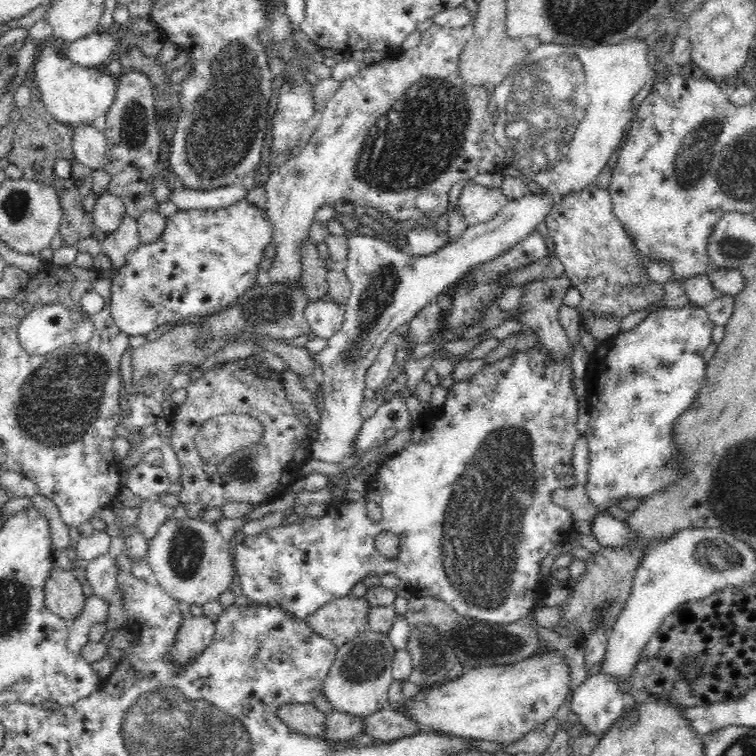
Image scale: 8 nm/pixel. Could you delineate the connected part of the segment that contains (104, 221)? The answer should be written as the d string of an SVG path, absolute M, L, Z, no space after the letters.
M106 189L98 196L96 204L94 204L94 211L91 213L91 218L96 229L108 234L118 230L126 215L127 211L121 199Z

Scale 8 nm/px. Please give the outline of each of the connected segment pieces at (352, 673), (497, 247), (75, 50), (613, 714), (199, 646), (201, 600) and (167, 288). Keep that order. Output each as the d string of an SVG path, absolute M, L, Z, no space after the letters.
M368 629L340 645L322 688L333 710L360 716L389 708L388 691L393 680L392 664L396 653L387 634L374 633Z
M546 190L542 194L526 194L507 203L492 221L468 227L457 241L424 256L389 245L382 236L347 232L348 254L342 268L352 292L344 304L345 317L341 329L327 338L326 348L315 357L324 374L324 408L318 425L319 434L311 444L312 459L337 463L354 455L353 442L365 422L360 414L365 400L365 376L382 347L396 333L396 328L409 323L428 303L434 302L452 284L456 284L472 266L490 262L534 233L539 224L545 223L555 204L554 196Z
M94 32L86 38L71 41L66 44L63 55L78 66L103 67L109 62L109 56L116 49L118 42L114 37L105 33Z
M605 674L587 676L572 694L570 712L578 716L589 733L602 736L623 716L625 703L618 677Z
M204 615L186 619L179 629L169 662L181 666L194 662L215 641L216 623Z
M168 517L158 529L156 536L151 538L147 544L147 555L143 560L152 569L153 584L164 589L177 601L184 600L190 605L203 606L206 602L219 600L220 594L226 592L234 580L233 543L227 542L222 537L222 533L216 525L203 521L201 518L174 519Z
M244 199L242 201L235 202L231 206L218 209L180 209L175 214L172 214L166 220L166 228L164 233L158 240L151 243L140 243L136 250L132 250L130 254L126 255L124 266L119 268L118 271L114 270L114 278L112 278L112 304L110 304L111 315L113 316L116 326L129 336L147 335L152 330L156 330L158 326L162 324L168 324L170 322L175 323L178 320L186 320L190 316L198 315L211 315L220 312L222 309L227 309L234 301L238 300L242 294L246 294L248 290L256 288L258 283L263 279L262 273L258 272L258 264L263 258L263 252L266 246L270 244L274 227L272 223L268 221L268 215L264 213L264 210L260 210L253 205L252 202Z

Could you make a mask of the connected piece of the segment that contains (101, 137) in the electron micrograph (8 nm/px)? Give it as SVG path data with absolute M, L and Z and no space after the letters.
M80 124L74 128L72 151L76 161L88 169L101 169L101 163L107 152L108 141L105 134L91 124Z

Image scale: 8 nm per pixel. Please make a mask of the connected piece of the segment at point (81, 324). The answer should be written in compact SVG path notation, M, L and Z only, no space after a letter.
M59 304L44 305L29 312L19 324L17 335L22 348L32 355L50 354L58 351L62 346L74 344L74 334L84 338L86 334L92 334L92 321L81 310L74 311L67 306Z

